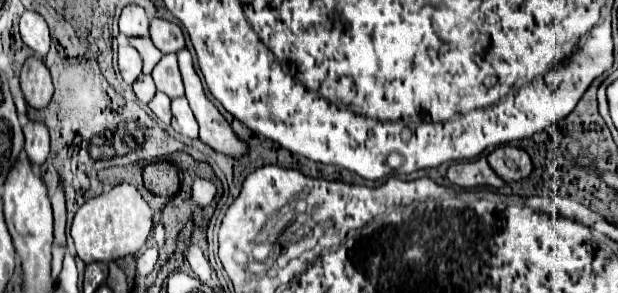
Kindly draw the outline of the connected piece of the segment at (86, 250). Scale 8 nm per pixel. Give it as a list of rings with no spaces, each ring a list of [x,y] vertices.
[[[118,184],[108,194],[90,198],[76,212],[70,230],[76,252],[84,264],[112,262],[128,254],[136,254],[144,246],[152,230],[152,210],[132,184]]]

